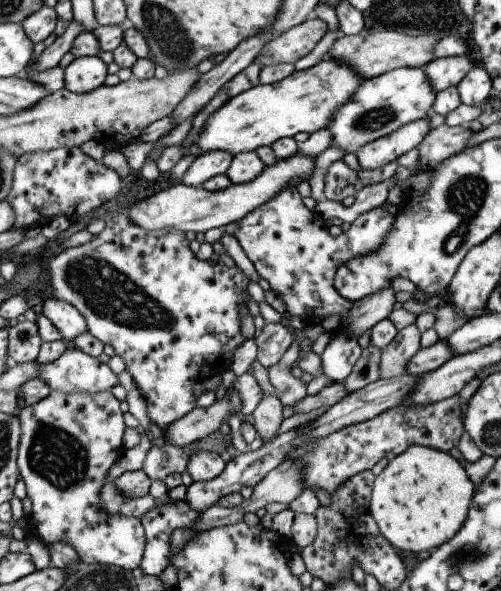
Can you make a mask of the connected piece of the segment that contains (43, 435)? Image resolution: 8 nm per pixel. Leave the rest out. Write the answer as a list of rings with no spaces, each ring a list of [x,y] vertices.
[[[52,390],[41,401],[19,409],[16,416],[20,429],[16,465],[19,478],[26,487],[26,497],[32,506],[27,517],[29,528],[46,547],[54,541],[66,541],[66,545],[74,549],[83,564],[114,565],[132,571],[138,568],[144,551],[144,533],[139,519],[106,515],[98,507],[98,495],[100,487],[105,485],[106,473],[124,451],[122,435],[125,426],[122,415],[119,402],[109,391],[64,394]]]

